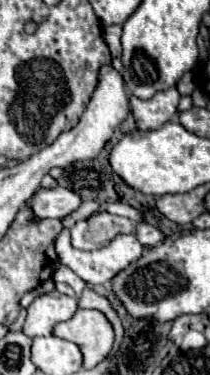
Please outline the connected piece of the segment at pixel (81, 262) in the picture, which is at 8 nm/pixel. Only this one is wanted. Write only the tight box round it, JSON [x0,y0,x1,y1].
[53,229,143,285]

